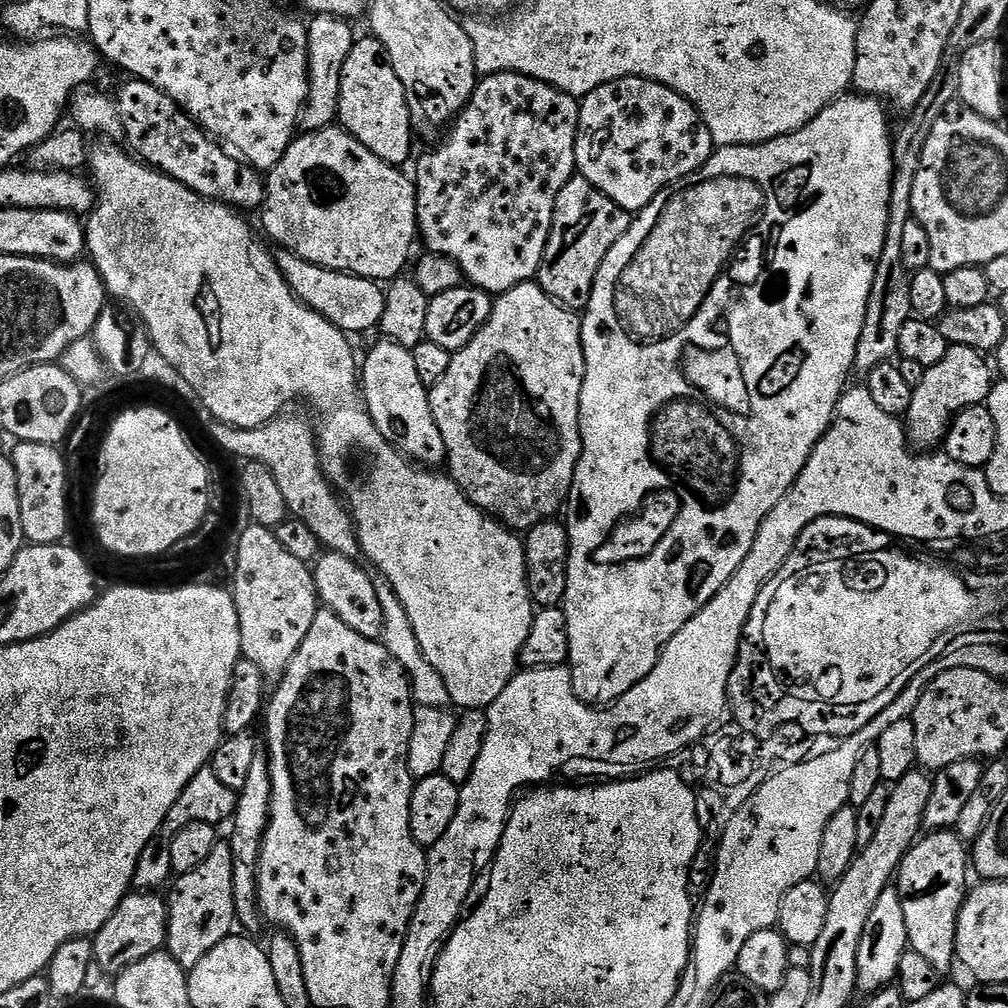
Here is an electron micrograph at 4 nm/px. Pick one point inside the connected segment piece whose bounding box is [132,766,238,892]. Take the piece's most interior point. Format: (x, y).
(206, 799)

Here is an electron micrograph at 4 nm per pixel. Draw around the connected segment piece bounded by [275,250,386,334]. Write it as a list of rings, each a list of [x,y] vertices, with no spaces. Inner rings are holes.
[[[296,252],[275,253],[276,265],[286,278],[290,290],[310,310],[322,314],[339,332],[368,332],[379,329],[382,310],[386,310],[385,289],[375,280],[351,276],[349,272],[335,272],[318,266]]]

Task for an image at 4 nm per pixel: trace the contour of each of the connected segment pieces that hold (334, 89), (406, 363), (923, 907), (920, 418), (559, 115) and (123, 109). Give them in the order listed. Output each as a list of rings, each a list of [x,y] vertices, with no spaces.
[[[316,14],[311,19],[308,24],[308,103],[302,113],[304,132],[317,132],[319,128],[329,127],[337,119],[342,66],[346,66],[346,58],[358,39],[357,33],[352,33],[353,25],[343,16]]]
[[[384,338],[362,360],[362,399],[374,426],[396,447],[403,456],[421,466],[440,466],[447,461],[446,442],[442,442],[442,430],[434,422],[430,410],[429,389],[418,378],[418,369],[409,349]]]
[[[932,830],[912,845],[894,877],[895,890],[902,898],[902,914],[906,917],[908,947],[922,954],[942,974],[948,974],[952,963],[955,965],[958,960],[956,919],[969,887],[968,872],[970,876],[970,852],[965,841],[955,831]]]
[[[950,346],[942,362],[924,370],[922,386],[912,390],[912,401],[906,417],[906,431],[913,449],[939,449],[948,437],[948,431],[956,416],[962,410],[987,401],[994,383],[994,372],[992,376],[984,360],[987,359],[982,353],[970,350],[970,346]]]
[[[499,72],[493,76],[485,76],[479,81],[472,97],[451,125],[452,133],[448,141],[441,148],[428,152],[420,161],[417,159],[416,176],[416,222],[418,236],[424,240],[424,248],[434,254],[442,254],[454,262],[464,272],[464,279],[471,287],[481,288],[489,294],[499,294],[510,290],[519,284],[527,284],[540,271],[540,263],[546,250],[546,242],[550,238],[550,226],[554,218],[554,210],[558,202],[558,194],[562,194],[562,186],[570,182],[570,178],[577,175],[576,171],[576,135],[580,121],[580,100],[575,96],[566,94],[546,82],[536,80],[532,76],[523,76],[517,72]]]
[[[132,78],[127,82],[129,84],[122,85],[116,96],[118,114],[122,114],[127,147],[143,163],[182,182],[182,186],[205,196],[207,200],[218,200],[229,208],[248,214],[252,214],[255,208],[256,211],[263,209],[266,180],[259,170],[209,136],[180,109],[170,94],[158,90],[158,86],[150,86],[150,82],[145,80]]]

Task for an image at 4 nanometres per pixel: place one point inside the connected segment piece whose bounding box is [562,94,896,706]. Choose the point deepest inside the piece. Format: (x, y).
(722, 327)

